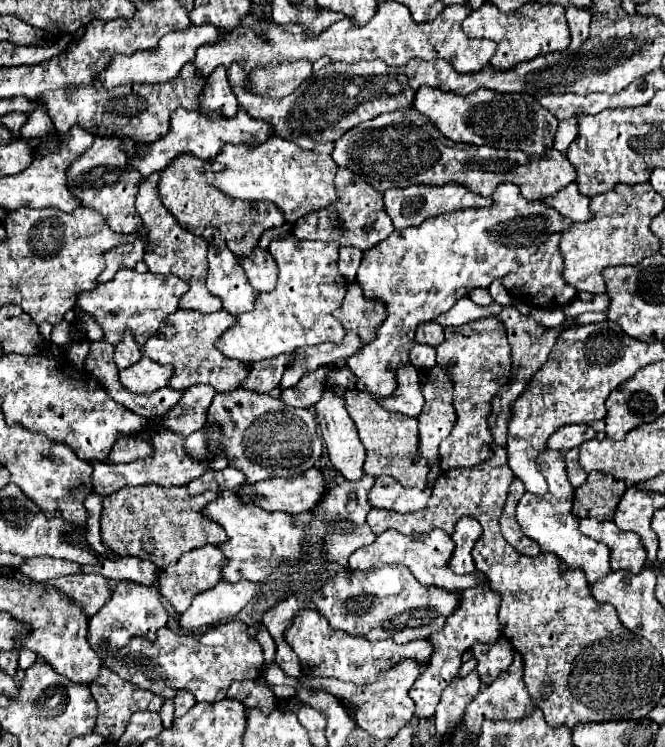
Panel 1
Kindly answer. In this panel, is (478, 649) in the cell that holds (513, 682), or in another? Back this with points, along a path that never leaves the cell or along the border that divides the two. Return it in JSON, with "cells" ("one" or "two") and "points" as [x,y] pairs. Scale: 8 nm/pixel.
{"cells":"two","points":[[485,687],[496,682],[497,678],[502,677],[502,673],[507,673],[510,670],[515,653]]}

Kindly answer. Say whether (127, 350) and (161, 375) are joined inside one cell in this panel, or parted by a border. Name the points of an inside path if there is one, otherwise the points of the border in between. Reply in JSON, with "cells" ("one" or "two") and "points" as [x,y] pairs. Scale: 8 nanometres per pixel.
{"cells":"two","points":[[120,369],[125,369],[129,366],[134,365],[134,363],[139,362],[139,360],[144,355]]}

